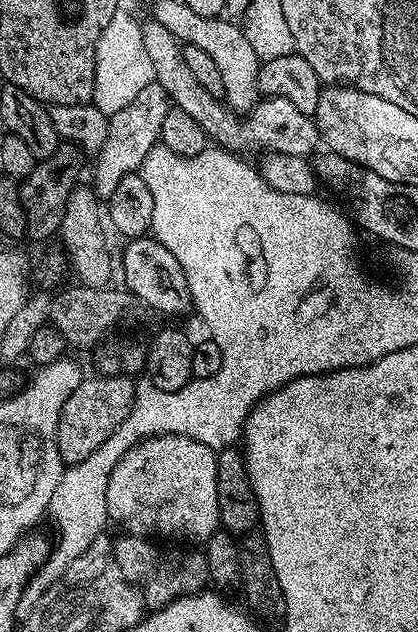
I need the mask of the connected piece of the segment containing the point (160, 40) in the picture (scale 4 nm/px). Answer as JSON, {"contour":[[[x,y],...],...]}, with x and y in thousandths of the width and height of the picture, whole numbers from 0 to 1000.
{"contour":[[[356,30],[340,38],[337,47],[342,74],[352,74],[352,87],[361,87],[368,130],[390,138],[390,144],[421,171],[457,182],[457,188],[467,188],[467,195],[486,201],[493,218],[502,225],[569,245],[596,242],[603,236],[624,236],[622,239],[634,242],[675,242],[737,250],[761,234],[756,229],[763,229],[763,212],[751,187],[742,180],[715,176],[706,163],[687,163],[687,157],[665,153],[617,158],[612,169],[593,174],[589,185],[596,187],[584,191],[577,187],[584,184],[574,177],[550,172],[512,149],[476,138],[467,119],[447,112],[447,100],[438,100],[435,66],[414,59],[395,40]]]}

